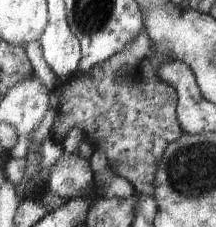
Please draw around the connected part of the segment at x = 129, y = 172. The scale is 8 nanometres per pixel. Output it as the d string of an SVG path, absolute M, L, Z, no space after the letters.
M143 27L127 48L106 60L106 63L98 64L91 72L77 72L58 84L60 107L57 109L56 122L49 133L54 140L63 142L74 127L82 129L84 135L95 144L96 149L101 149L106 154L113 172L128 180L136 194L153 196L157 168L165 149L184 134L177 120L177 90L159 77L159 69L170 61L173 61L172 56L159 51L149 37L147 29Z

